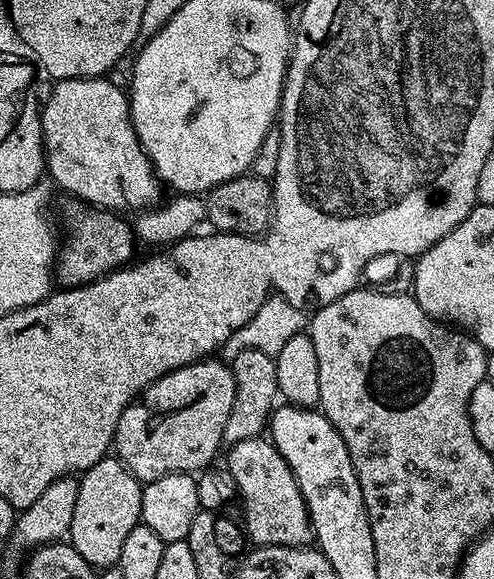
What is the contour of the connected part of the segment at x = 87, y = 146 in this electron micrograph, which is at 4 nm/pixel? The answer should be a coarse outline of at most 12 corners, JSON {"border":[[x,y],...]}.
{"border":[[100,76],[41,105],[46,172],[102,210],[145,210],[163,185],[130,97]]}

